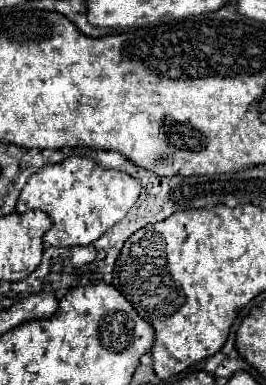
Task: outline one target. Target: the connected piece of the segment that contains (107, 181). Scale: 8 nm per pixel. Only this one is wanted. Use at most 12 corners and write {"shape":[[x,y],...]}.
{"shape":[[74,156],[32,174],[16,210],[52,218],[50,246],[88,246],[140,182]]}

